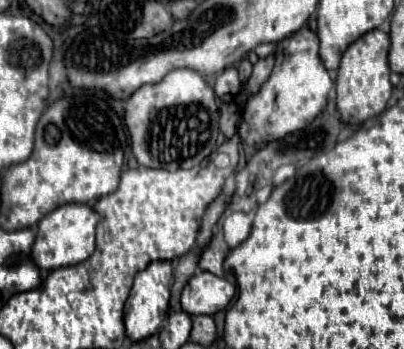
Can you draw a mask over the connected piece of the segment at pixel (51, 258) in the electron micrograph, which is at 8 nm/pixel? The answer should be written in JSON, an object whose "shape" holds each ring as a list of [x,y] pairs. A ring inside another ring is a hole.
{"shape":[[[69,202],[53,212],[49,212],[41,222],[37,230],[37,238],[33,244],[33,260],[39,268],[43,270],[55,270],[61,266],[71,266],[77,262],[83,262],[93,254],[95,250],[95,226],[101,220],[101,216],[89,206],[89,204],[79,204],[79,202]],[[47,242],[47,250],[45,250]]]}

